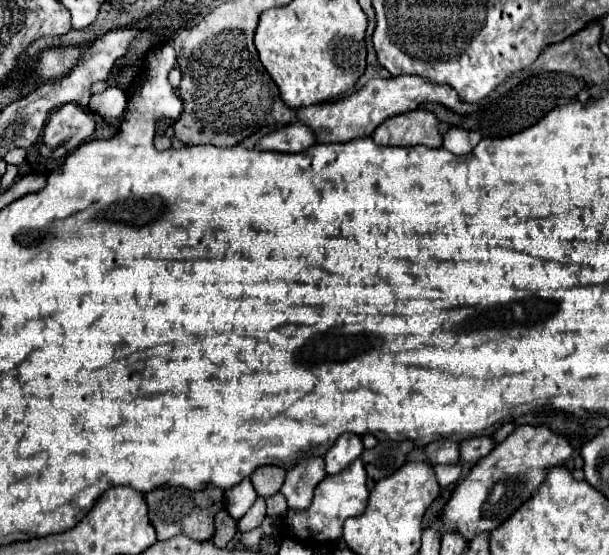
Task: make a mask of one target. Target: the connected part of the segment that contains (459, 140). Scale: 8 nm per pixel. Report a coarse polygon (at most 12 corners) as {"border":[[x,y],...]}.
{"border":[[452,126],[444,134],[444,148],[456,156],[470,154],[480,132]]}

